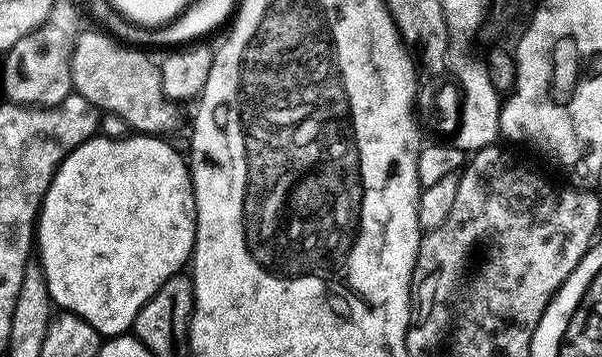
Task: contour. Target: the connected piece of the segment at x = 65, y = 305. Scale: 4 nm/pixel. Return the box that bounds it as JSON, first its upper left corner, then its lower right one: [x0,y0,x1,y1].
[35,132,197,338]

